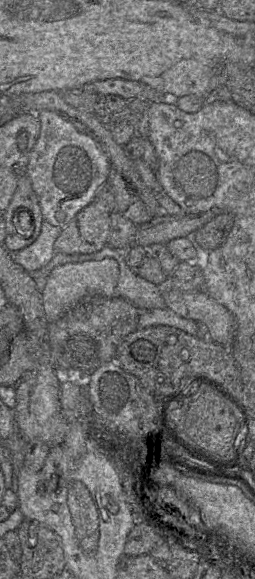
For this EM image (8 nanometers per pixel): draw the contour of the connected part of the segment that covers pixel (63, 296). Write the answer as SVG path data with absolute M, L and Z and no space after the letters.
M112 258L56 266L47 276L46 285L42 291L42 304L47 322L59 320L85 299L115 296L118 279L119 265Z

